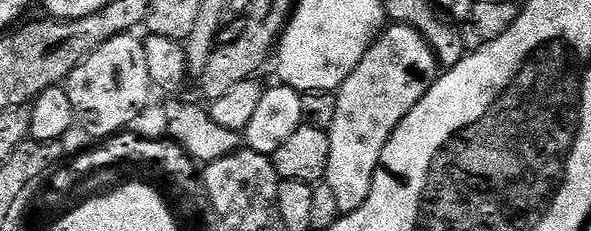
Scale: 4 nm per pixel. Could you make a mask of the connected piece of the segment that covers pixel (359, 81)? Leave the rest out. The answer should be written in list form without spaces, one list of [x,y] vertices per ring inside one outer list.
[[[392,24],[390,27],[384,28],[379,36],[372,41],[371,46],[367,48],[367,54],[361,59],[361,63],[357,63],[357,67],[353,67],[353,71],[345,79],[345,83],[339,86],[335,93],[335,98],[337,99],[337,115],[333,115],[333,123],[329,130],[331,135],[329,139],[329,167],[327,168],[325,183],[333,190],[333,195],[337,199],[337,207],[339,208],[340,214],[346,215],[353,211],[357,211],[357,207],[361,207],[361,203],[365,203],[365,199],[369,199],[369,191],[373,187],[373,175],[379,166],[381,151],[385,151],[385,143],[389,143],[393,131],[403,122],[405,115],[409,115],[409,111],[413,111],[413,107],[417,107],[417,103],[421,103],[421,99],[430,91],[433,87],[433,83],[438,81],[440,76],[441,66],[438,59],[435,57],[435,52],[431,50],[431,44],[413,27]]]

